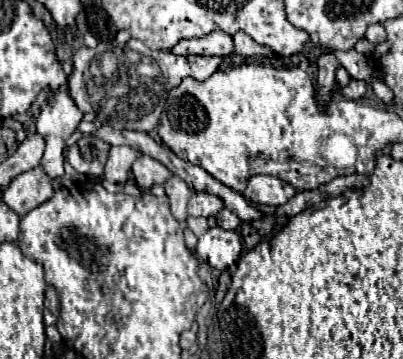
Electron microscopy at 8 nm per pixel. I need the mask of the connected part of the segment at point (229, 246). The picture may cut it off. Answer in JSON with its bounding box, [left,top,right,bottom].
[196,226,242,270]

